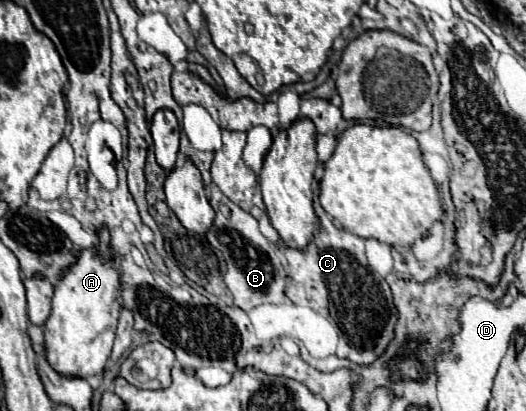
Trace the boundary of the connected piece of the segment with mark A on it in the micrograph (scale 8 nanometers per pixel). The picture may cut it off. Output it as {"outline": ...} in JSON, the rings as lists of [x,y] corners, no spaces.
{"outline":[[[106,228],[100,230],[100,250],[92,254],[90,250],[82,250],[78,254],[78,262],[62,276],[56,286],[52,300],[52,314],[46,322],[44,330],[44,348],[46,362],[66,378],[88,378],[100,374],[110,358],[110,350],[114,344],[118,314],[120,314],[120,282],[118,272],[112,268],[110,256],[110,234]]]}

